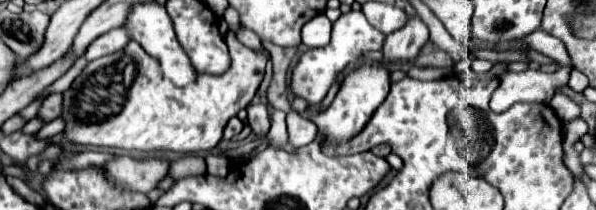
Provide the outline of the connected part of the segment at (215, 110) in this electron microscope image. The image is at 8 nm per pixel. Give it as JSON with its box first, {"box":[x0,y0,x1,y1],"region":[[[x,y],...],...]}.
{"box":[63,31,265,153],"region":[[[228,31],[225,41],[231,57],[229,71],[223,75],[203,75],[197,73],[191,87],[167,85],[163,79],[163,67],[155,57],[143,53],[139,43],[127,43],[127,51],[115,51],[111,55],[91,61],[85,71],[73,81],[71,89],[63,93],[63,119],[67,123],[63,135],[65,141],[79,145],[101,145],[101,147],[119,147],[127,151],[177,151],[177,153],[201,153],[213,149],[223,135],[223,129],[231,117],[245,109],[253,95],[257,93],[259,83],[265,73],[265,57],[253,49],[241,45],[235,34]]]}

